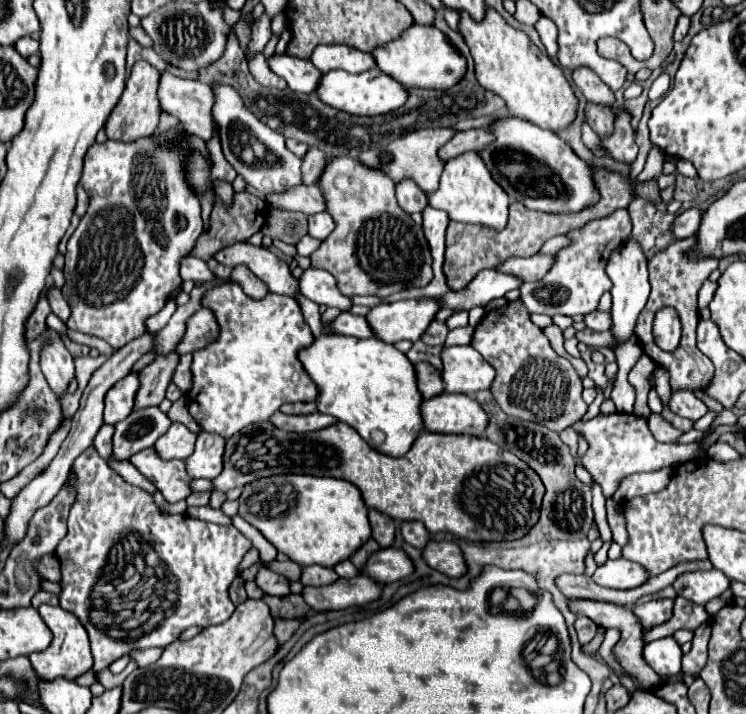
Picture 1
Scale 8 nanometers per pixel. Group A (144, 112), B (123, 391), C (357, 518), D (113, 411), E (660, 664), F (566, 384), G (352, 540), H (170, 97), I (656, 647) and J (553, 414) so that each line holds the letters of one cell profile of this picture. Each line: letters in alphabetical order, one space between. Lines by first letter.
A
B D
C G
E I
F J
H

